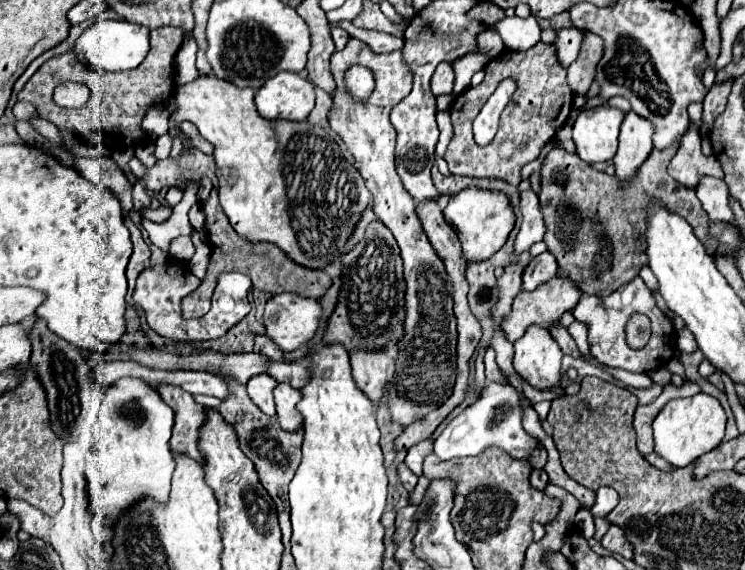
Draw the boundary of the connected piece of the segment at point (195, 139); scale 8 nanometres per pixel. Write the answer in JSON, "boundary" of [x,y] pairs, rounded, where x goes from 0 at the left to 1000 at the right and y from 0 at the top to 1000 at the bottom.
{"boundary":[[[250,212],[243,216],[243,233],[254,244],[254,251],[256,251],[262,261],[267,261],[267,265],[272,265],[272,268],[278,268],[278,272],[286,268],[286,254],[281,254],[281,247],[275,247],[275,244],[270,240],[260,218],[259,223],[256,223]]]}

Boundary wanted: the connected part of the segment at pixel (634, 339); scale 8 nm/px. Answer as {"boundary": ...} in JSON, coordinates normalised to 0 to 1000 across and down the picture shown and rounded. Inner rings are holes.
{"boundary":[[[851,549],[839,570],[842,605],[847,612],[860,612],[874,589],[874,565],[871,558],[859,549]]]}

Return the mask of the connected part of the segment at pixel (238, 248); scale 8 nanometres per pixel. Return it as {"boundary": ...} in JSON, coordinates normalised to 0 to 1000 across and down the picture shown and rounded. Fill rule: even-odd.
{"boundary":[[[291,332],[283,335],[281,349],[272,356],[275,377],[278,377],[278,423],[283,430],[283,458],[281,458],[281,472],[278,472],[278,486],[272,489],[272,496],[256,514],[251,518],[251,525],[246,525],[246,556],[248,560],[259,560],[259,556],[272,556],[281,539],[283,539],[283,518],[289,511],[291,500],[291,486],[297,479],[326,479],[337,486],[340,507],[348,511],[361,511],[366,518],[372,514],[399,514],[404,521],[417,521],[417,525],[431,525],[439,507],[444,504],[444,486],[436,475],[417,475],[409,472],[399,461],[393,461],[383,444],[377,444],[377,437],[372,437],[372,430],[366,426],[334,426],[323,416],[318,416],[315,402],[307,395],[307,384],[302,381],[297,360],[294,360],[294,346],[291,346]]]}

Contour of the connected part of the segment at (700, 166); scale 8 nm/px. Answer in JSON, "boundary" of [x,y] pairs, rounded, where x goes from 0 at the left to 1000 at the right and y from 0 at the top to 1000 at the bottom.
{"boundary":[[[928,212],[919,244],[914,244],[911,265],[898,286],[898,307],[919,328],[933,328],[944,307],[972,314],[973,307],[965,281],[960,272],[954,275],[944,272],[941,247],[938,223]]]}

